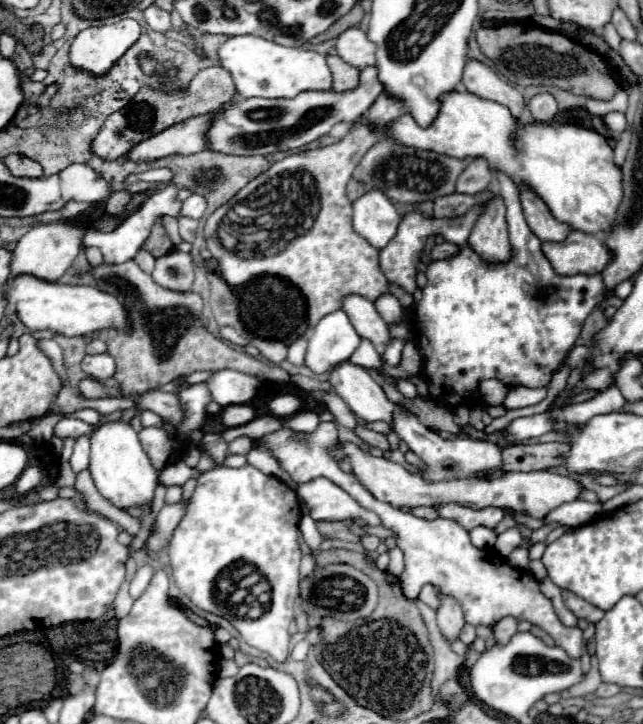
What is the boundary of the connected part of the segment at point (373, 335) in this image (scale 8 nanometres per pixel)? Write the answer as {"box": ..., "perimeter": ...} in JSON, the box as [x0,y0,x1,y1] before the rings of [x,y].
{"box":[343,295,391,353],"perimeter":[[[351,295],[343,301],[343,311],[347,313],[355,331],[363,339],[371,341],[379,353],[383,353],[391,341],[391,329],[389,323],[385,323],[383,317],[377,313],[373,301],[359,295]]]}

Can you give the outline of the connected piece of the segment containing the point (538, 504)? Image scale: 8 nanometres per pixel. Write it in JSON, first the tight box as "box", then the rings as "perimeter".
{"box":[333,443,579,519],"perimeter":[[[339,443],[333,449],[337,459],[349,457],[353,475],[379,499],[387,501],[393,507],[413,509],[413,507],[437,507],[437,505],[469,505],[471,509],[485,509],[485,507],[499,507],[507,511],[523,511],[535,519],[541,519],[551,509],[575,501],[579,497],[579,483],[571,477],[563,477],[551,471],[529,471],[529,473],[505,473],[505,477],[473,477],[473,481],[425,481],[425,477],[417,473],[409,473],[405,467],[385,459],[373,457],[363,449],[355,447],[353,443]]]}

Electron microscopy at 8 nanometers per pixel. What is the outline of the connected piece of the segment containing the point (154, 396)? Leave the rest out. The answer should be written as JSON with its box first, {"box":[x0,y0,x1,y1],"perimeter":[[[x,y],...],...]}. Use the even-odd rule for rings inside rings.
{"box":[135,389,181,423],"perimeter":[[[161,389],[145,391],[139,395],[135,407],[149,409],[149,411],[157,413],[161,419],[167,419],[173,423],[181,421],[181,405],[179,405],[179,397],[175,393],[165,393]]]}

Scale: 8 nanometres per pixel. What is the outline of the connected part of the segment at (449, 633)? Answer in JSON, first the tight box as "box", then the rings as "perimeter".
{"box":[437,595,465,639],"perimeter":[[[439,595],[439,601],[441,601],[441,605],[437,609],[437,625],[447,639],[457,639],[459,631],[465,625],[461,605],[457,605],[457,601],[453,597]]]}

